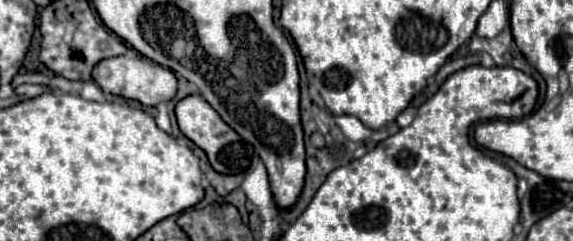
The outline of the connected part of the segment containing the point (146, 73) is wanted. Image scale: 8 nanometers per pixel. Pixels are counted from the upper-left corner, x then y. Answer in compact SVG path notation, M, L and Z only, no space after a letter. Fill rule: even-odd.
M116 56L116 58L106 58L94 66L92 78L96 84L110 94L124 96L128 100L136 100L144 106L156 106L160 102L168 102L176 94L176 76L172 70L154 64L146 56Z

